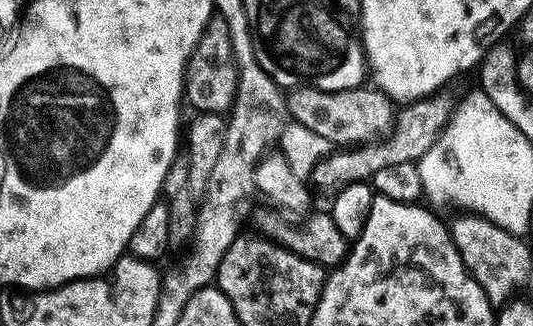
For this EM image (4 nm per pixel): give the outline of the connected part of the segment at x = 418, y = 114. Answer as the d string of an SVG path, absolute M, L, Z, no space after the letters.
M440 90L433 96L412 100L406 106L400 107L391 131L378 142L332 151L331 155L316 166L314 183L319 183L323 188L338 190L347 184L370 181L371 176L385 166L397 166L397 162L417 162L429 150L429 146L437 142L437 138L451 121L457 100L449 93L450 91Z

